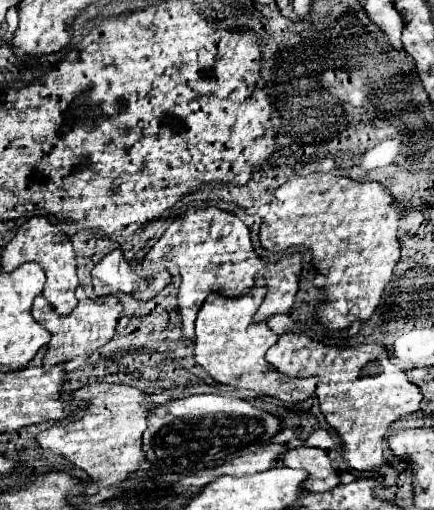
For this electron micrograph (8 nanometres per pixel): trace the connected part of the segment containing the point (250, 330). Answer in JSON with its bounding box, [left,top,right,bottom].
[194,288,318,404]

